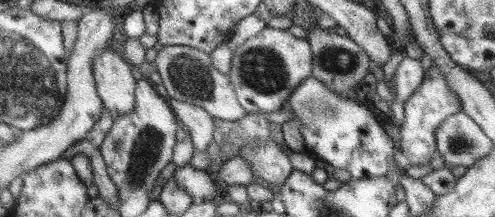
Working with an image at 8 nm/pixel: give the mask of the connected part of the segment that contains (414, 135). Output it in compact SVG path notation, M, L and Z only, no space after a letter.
M438 65L426 71L422 83L408 97L404 104L405 118L401 125L401 144L399 155L406 165L424 165L437 155L436 130L438 126L451 115L461 110L461 101L456 92L447 84L445 74Z

